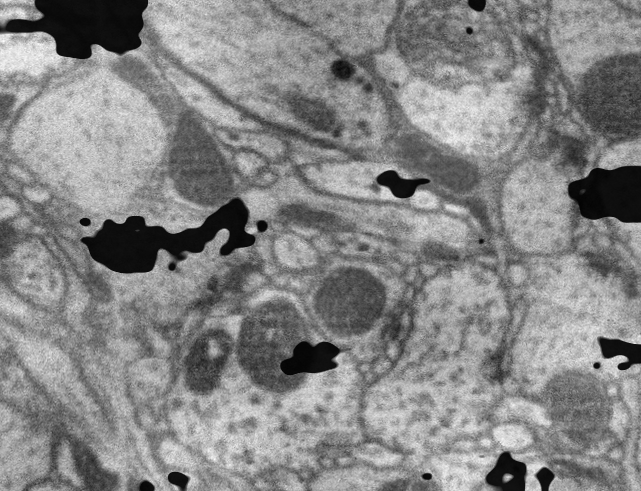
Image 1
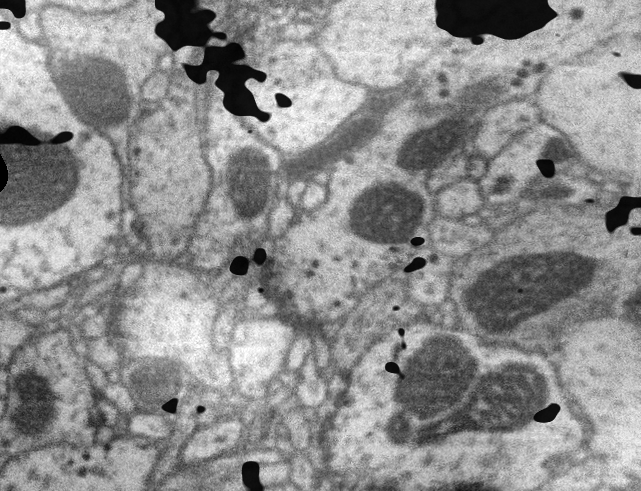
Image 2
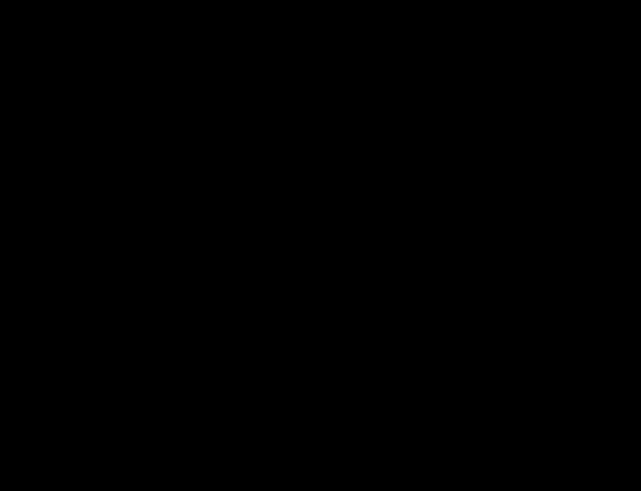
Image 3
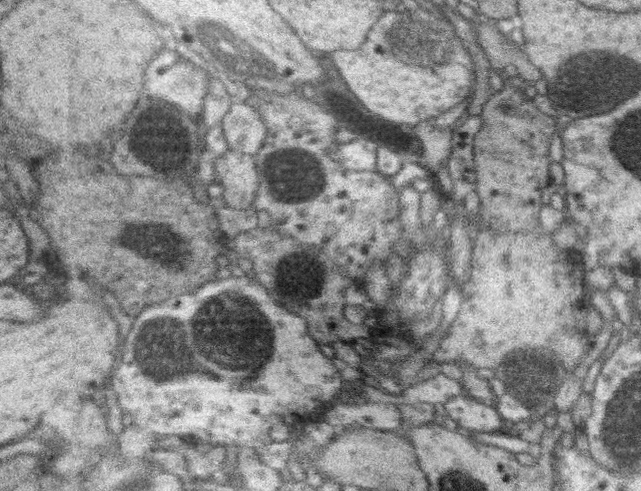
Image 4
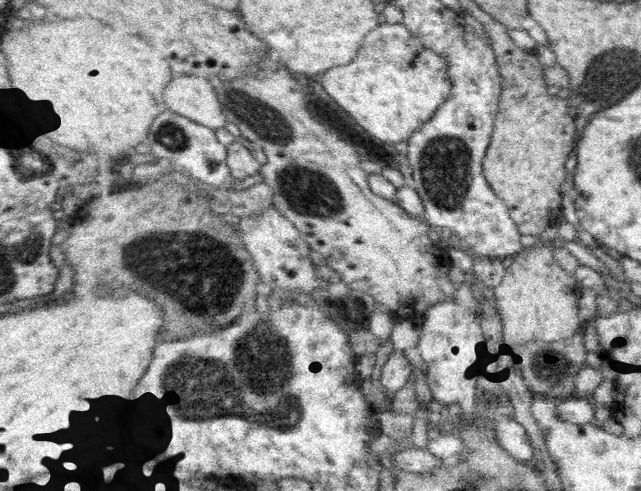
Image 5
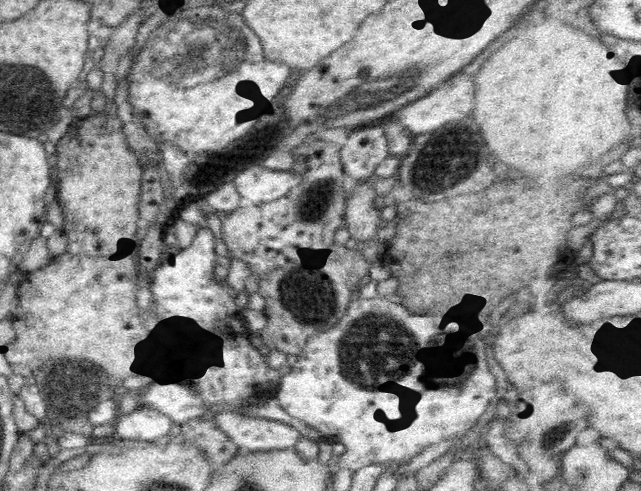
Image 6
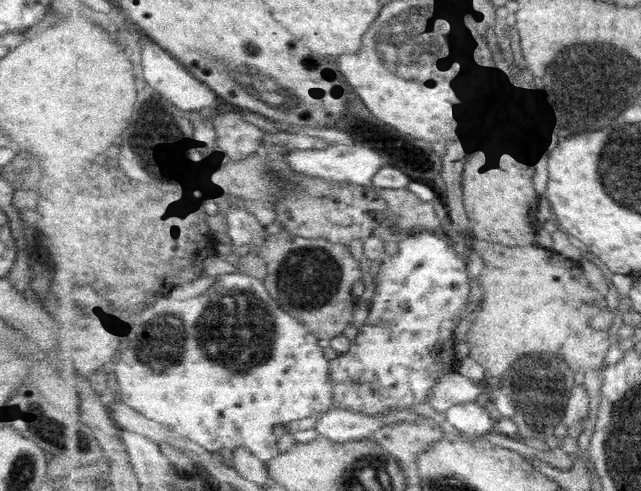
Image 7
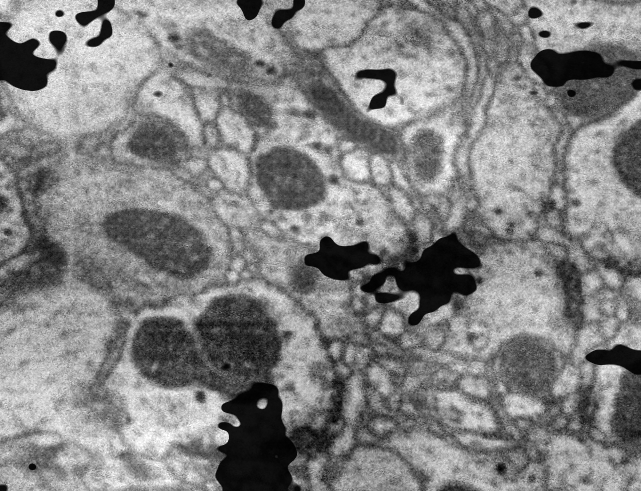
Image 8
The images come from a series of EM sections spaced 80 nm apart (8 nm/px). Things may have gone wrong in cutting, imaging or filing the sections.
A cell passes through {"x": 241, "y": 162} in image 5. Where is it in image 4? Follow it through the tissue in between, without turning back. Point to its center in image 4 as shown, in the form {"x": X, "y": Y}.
{"x": 241, "y": 178}

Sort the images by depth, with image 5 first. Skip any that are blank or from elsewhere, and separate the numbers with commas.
5, 2, 8, 4, 6, 7, 1

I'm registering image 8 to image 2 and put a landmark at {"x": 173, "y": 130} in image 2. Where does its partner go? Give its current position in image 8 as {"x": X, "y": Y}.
{"x": 515, "y": 109}

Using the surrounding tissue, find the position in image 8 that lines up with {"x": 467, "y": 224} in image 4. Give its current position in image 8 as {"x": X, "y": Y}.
{"x": 465, "y": 235}

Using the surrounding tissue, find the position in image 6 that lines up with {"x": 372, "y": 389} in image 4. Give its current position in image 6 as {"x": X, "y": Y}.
{"x": 250, "y": 402}

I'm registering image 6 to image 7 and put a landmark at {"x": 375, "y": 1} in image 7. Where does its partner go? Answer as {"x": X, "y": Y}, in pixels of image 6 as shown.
{"x": 252, "y": 5}

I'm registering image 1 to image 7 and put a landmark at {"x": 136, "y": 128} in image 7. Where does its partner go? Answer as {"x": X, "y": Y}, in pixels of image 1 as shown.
{"x": 171, "y": 157}

